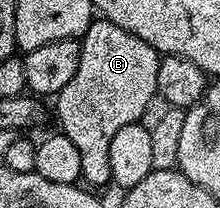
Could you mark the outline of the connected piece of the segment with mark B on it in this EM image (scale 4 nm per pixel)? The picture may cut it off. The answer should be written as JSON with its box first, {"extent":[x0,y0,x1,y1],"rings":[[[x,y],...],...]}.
{"extent":[56,17,160,189],"rings":[[[101,17],[88,25],[80,42],[80,66],[72,81],[68,81],[56,97],[58,123],[62,126],[59,127],[61,134],[66,135],[80,153],[82,179],[91,188],[99,189],[110,183],[108,145],[112,145],[112,137],[116,137],[124,125],[139,122],[150,102],[155,102],[160,52],[148,45],[148,41],[140,41],[140,37],[128,33],[128,29],[120,29],[120,25]]]}

